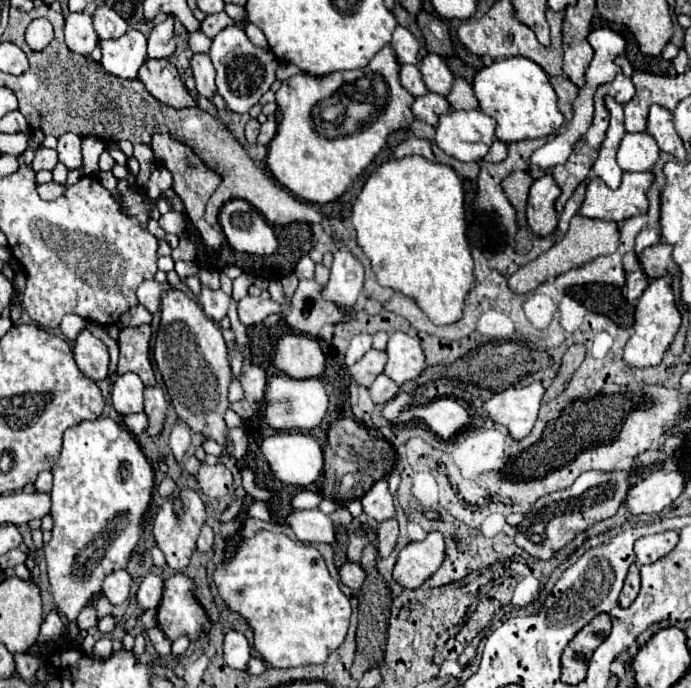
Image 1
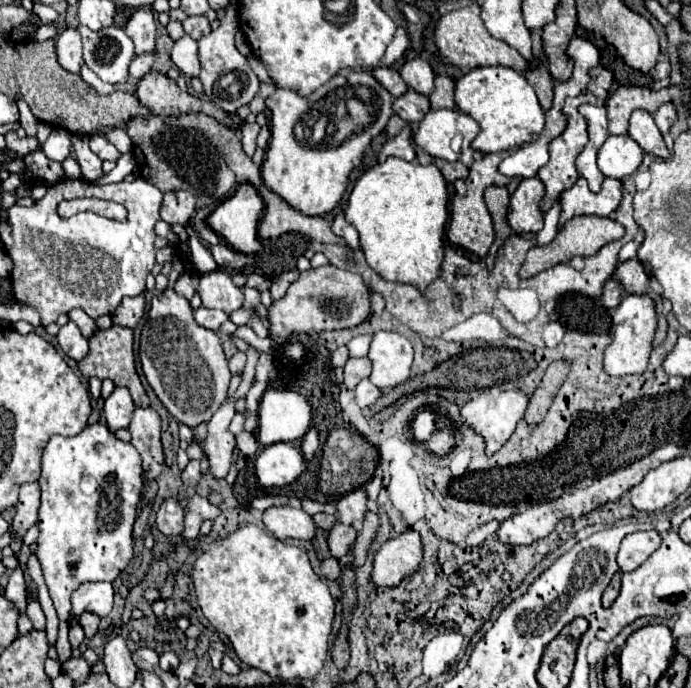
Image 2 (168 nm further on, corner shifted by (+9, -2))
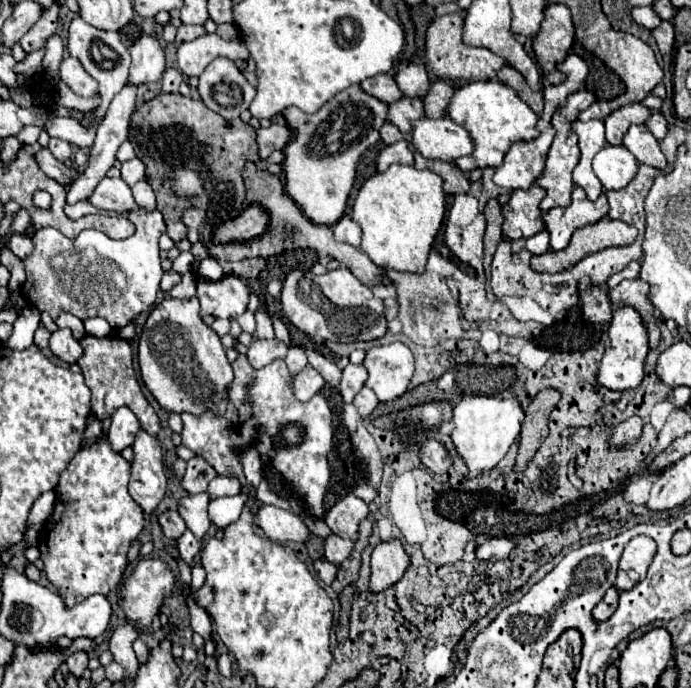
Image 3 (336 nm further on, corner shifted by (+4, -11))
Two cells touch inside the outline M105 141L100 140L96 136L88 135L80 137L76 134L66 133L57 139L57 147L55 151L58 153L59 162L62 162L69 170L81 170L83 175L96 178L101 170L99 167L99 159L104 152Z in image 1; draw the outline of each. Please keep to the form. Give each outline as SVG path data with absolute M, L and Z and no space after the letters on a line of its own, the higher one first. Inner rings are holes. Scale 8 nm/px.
M66 133L57 139L55 151L58 153L59 162L62 162L69 170L81 170L83 166L83 156L81 154L82 137Z
M88 135L82 137L81 154L83 156L82 173L85 176L96 178L101 170L99 159L105 149L105 141L96 136Z

